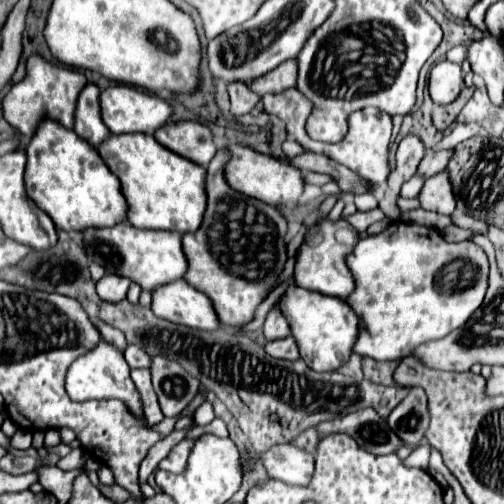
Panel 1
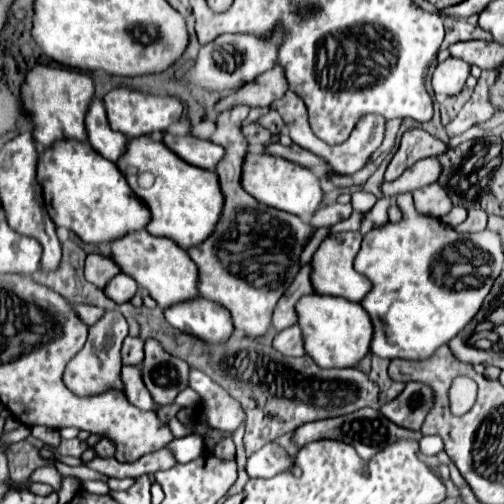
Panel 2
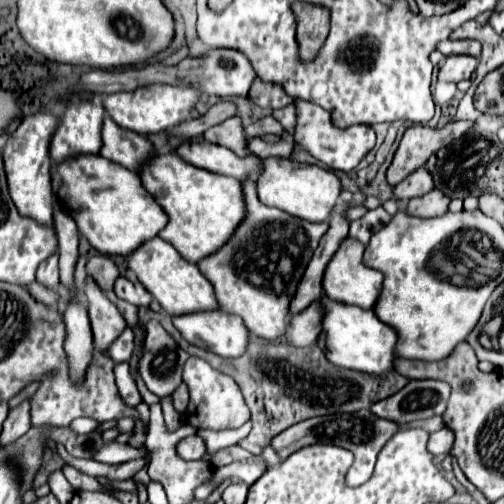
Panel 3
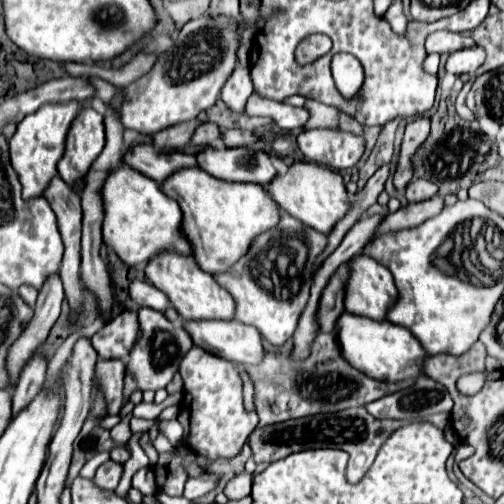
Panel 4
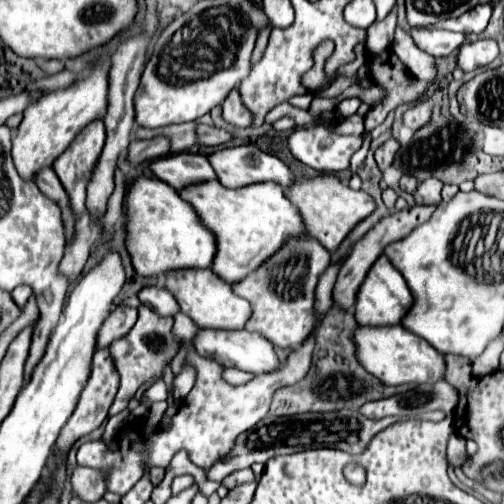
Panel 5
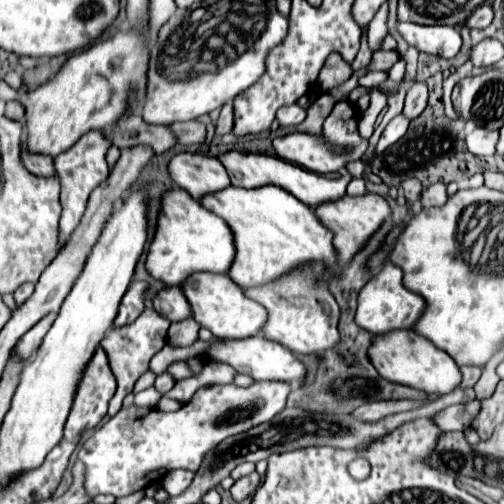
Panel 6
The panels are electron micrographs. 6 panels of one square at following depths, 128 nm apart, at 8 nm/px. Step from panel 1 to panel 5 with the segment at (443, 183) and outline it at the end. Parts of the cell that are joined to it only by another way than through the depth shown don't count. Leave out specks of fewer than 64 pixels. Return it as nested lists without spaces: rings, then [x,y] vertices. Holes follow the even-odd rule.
[[[414,206],[414,208],[408,208],[408,210],[400,210],[400,212],[394,212],[394,214],[388,214],[384,216],[376,226],[372,226],[352,248],[350,256],[344,260],[342,268],[340,268],[340,274],[338,274],[338,280],[336,280],[336,286],[334,286],[334,304],[340,306],[340,308],[354,308],[354,302],[356,302],[356,292],[362,284],[362,280],[366,278],[370,266],[376,262],[376,258],[382,254],[384,246],[388,246],[390,242],[396,242],[404,236],[408,236],[416,226],[420,226],[422,222],[426,222],[432,212],[436,210],[436,206]]]

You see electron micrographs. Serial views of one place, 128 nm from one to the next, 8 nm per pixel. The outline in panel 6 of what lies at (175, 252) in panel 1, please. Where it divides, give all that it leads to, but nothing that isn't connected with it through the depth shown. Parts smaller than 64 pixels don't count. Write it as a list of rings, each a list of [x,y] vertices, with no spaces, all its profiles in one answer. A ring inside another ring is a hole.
[[[198,272],[196,276],[188,276],[182,284],[182,292],[192,308],[192,318],[202,328],[208,328],[216,338],[248,338],[260,334],[262,324],[266,322],[264,306],[246,298],[242,288],[236,286],[226,274],[220,276],[212,272]]]

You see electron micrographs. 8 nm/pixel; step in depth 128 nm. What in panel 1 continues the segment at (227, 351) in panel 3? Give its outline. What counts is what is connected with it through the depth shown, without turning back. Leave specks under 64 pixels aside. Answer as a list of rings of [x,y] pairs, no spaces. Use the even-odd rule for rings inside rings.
[[[184,280],[156,288],[156,292],[152,292],[152,312],[164,320],[172,320],[174,324],[198,330],[216,330],[220,326],[208,296],[200,294]]]

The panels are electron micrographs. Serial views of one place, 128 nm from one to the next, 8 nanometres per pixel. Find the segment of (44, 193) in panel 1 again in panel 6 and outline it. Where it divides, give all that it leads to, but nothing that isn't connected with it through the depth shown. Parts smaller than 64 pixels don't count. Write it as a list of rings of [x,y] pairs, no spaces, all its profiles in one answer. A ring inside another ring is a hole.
[[[170,188],[162,194],[162,204],[158,212],[158,222],[154,238],[146,254],[146,272],[162,280],[166,286],[180,286],[194,272],[218,272],[224,274],[234,258],[234,242],[228,224],[202,208],[188,192],[180,188]]]

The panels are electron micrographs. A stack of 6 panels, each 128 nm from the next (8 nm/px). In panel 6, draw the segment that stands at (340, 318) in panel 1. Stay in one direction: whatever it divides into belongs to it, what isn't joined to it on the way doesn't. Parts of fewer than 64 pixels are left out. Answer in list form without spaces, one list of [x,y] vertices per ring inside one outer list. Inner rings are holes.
[[[388,332],[384,336],[374,336],[368,356],[372,356],[372,362],[384,380],[412,386],[428,394],[448,394],[462,380],[456,362],[444,350],[438,350],[430,340],[414,332]]]

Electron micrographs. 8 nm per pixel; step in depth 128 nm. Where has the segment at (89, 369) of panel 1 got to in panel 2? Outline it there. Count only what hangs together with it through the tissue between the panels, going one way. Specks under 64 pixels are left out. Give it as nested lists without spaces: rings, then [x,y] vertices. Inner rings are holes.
[[[110,310],[104,314],[104,318],[90,328],[90,336],[84,344],[84,348],[68,362],[64,370],[64,384],[68,390],[72,390],[76,396],[96,396],[108,390],[120,390],[122,392],[122,380],[120,380],[120,348],[124,338],[128,336],[128,324],[124,316],[116,310]]]

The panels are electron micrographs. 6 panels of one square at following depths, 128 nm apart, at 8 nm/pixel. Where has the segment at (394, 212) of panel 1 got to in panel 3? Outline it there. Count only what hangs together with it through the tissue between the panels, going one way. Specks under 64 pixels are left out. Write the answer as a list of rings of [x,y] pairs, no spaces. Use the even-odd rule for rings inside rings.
[[[452,122],[452,128],[442,128],[442,130],[434,130],[424,124],[410,126],[404,132],[402,142],[394,154],[394,160],[386,172],[388,184],[396,186],[412,170],[424,166],[428,156],[432,156],[432,152],[446,148],[446,144],[450,144],[446,140],[456,140],[464,136],[470,130],[468,124],[470,128],[474,126],[474,122]]]

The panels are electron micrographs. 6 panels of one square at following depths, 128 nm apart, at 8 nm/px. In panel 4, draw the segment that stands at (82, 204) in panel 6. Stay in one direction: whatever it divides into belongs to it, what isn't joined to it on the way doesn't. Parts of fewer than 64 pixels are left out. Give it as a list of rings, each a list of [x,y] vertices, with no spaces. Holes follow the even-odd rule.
[[[84,108],[68,130],[64,156],[58,162],[60,178],[74,186],[78,178],[86,176],[92,162],[104,148],[104,118],[94,108]]]

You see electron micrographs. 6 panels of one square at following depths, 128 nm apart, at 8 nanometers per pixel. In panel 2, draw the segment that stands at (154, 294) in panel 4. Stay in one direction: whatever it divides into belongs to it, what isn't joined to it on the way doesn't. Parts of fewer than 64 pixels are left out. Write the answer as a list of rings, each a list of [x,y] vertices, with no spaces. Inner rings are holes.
[[[118,274],[118,276],[114,276],[114,278],[104,286],[104,294],[106,294],[110,300],[114,300],[116,304],[124,304],[124,302],[128,302],[128,300],[134,296],[136,288],[138,288],[138,284],[136,284],[130,276]]]

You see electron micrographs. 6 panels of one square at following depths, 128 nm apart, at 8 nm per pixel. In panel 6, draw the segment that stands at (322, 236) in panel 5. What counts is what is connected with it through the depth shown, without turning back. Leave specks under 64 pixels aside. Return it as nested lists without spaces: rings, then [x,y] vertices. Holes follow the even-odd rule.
[[[364,194],[364,196],[342,196],[340,200],[334,200],[332,204],[320,204],[320,208],[314,208],[318,220],[334,234],[338,260],[342,264],[348,264],[352,256],[362,248],[362,244],[378,230],[378,226],[390,216],[388,202],[378,194]]]

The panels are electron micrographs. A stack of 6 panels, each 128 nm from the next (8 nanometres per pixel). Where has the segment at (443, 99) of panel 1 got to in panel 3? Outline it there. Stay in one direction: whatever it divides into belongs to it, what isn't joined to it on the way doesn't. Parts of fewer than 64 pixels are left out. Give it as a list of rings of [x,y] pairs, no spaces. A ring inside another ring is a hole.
[[[448,56],[438,70],[438,80],[458,84],[460,80],[468,80],[474,70],[476,70],[476,58],[472,58],[472,56]]]

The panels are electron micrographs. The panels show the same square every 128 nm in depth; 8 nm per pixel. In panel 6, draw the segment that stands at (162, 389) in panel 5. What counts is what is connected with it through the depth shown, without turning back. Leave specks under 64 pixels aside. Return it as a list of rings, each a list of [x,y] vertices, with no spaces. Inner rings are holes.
[[[150,386],[150,388],[146,388],[144,392],[140,392],[140,394],[136,394],[134,396],[134,402],[136,402],[136,406],[148,406],[148,408],[156,408],[156,404],[158,404],[158,400],[160,400],[160,392],[154,388],[154,386]]]

